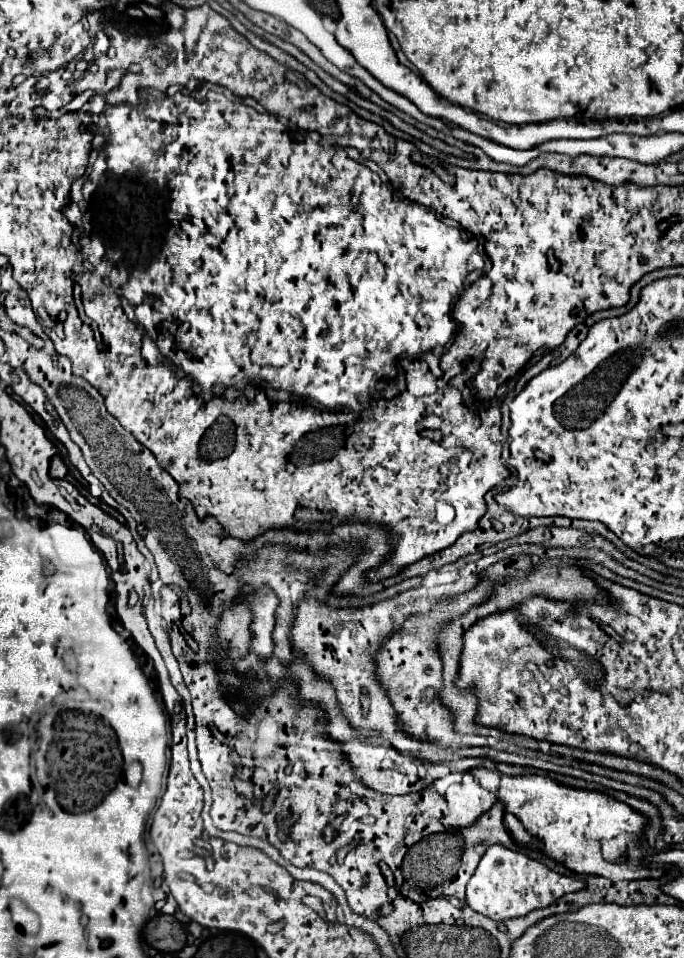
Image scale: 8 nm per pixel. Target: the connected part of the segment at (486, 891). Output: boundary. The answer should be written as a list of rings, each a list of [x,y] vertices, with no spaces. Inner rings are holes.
[[[492,845],[484,853],[476,873],[466,885],[466,901],[476,913],[482,913],[494,921],[506,921],[512,917],[522,917],[534,909],[546,907],[554,903],[558,897],[566,893],[574,893],[584,887],[586,887],[584,881],[560,875],[548,869],[546,865],[542,865],[540,861],[526,857],[524,853],[506,849],[504,845]],[[506,897],[508,897],[508,907],[506,907]]]

